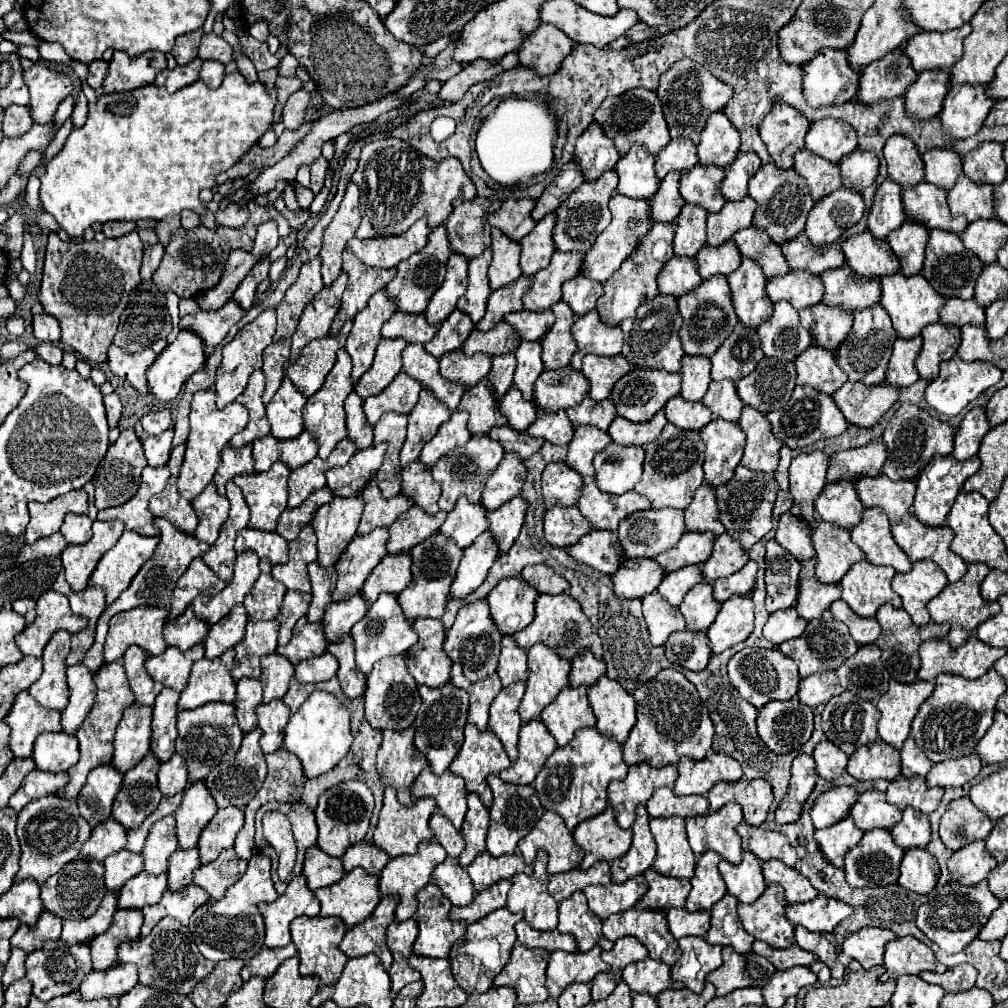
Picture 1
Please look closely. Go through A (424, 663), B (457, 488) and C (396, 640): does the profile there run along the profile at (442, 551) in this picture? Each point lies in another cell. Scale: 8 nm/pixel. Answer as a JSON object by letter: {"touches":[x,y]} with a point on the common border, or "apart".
{"A":{"touches":[427,617]},"B":"apart","C":{"touches":[402,610]}}

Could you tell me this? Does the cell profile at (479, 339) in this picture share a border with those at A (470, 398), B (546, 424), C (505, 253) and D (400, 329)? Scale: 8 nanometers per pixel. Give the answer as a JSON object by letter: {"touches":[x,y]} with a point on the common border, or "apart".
{"A":"apart","B":"apart","C":"apart","D":"apart"}

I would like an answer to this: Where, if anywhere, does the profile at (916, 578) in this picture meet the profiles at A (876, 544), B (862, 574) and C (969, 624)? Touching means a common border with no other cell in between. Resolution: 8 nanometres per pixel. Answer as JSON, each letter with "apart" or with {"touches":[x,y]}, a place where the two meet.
{"A":{"touches":[907,571]},"B":{"touches":[895,591]},"C":{"touches":[931,599]}}

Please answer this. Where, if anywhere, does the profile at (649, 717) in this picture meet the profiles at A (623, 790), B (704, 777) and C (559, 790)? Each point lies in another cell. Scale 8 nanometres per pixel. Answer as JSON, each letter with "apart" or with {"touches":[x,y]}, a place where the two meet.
{"A":{"touches":[653,765]},"B":{"touches":[692,758]},"C":{"touches":[623,757]}}

